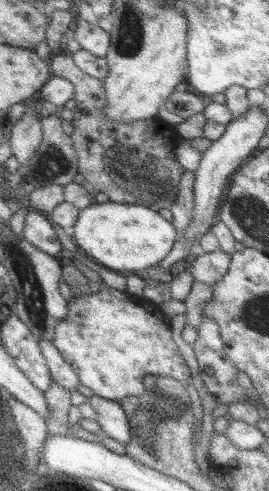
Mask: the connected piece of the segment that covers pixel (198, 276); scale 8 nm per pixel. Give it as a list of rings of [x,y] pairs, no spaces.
[[[218,248],[213,252],[206,252],[201,255],[197,255],[187,272],[191,274],[194,282],[199,284],[213,285],[217,280],[223,277],[223,274],[227,271],[230,263],[230,254],[222,253]]]

